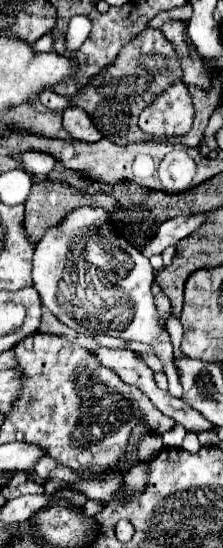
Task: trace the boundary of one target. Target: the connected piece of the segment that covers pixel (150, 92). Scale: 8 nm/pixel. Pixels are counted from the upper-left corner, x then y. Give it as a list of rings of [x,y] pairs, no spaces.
[[[144,28],[130,44],[126,44],[126,48],[122,48],[118,60],[114,60],[106,72],[94,76],[94,80],[86,84],[86,90],[70,98],[70,104],[84,108],[104,138],[126,146],[146,140],[146,134],[138,128],[138,116],[142,108],[146,108],[162,90],[172,86],[174,80],[182,80],[182,68],[174,46],[160,30]]]

